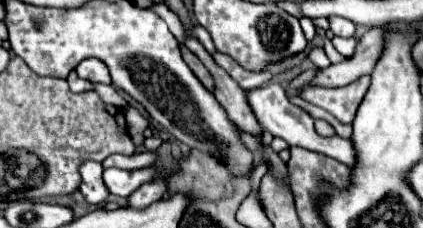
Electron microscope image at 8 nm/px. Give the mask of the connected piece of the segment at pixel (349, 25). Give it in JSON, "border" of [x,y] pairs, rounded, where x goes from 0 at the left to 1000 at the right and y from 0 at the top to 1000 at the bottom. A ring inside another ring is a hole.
{"border":[[[780,70],[778,123],[790,136],[790,154],[804,154],[804,162],[832,162],[837,154],[837,101],[823,92],[811,75]],[[794,92],[809,92],[809,101],[794,101]]]}

